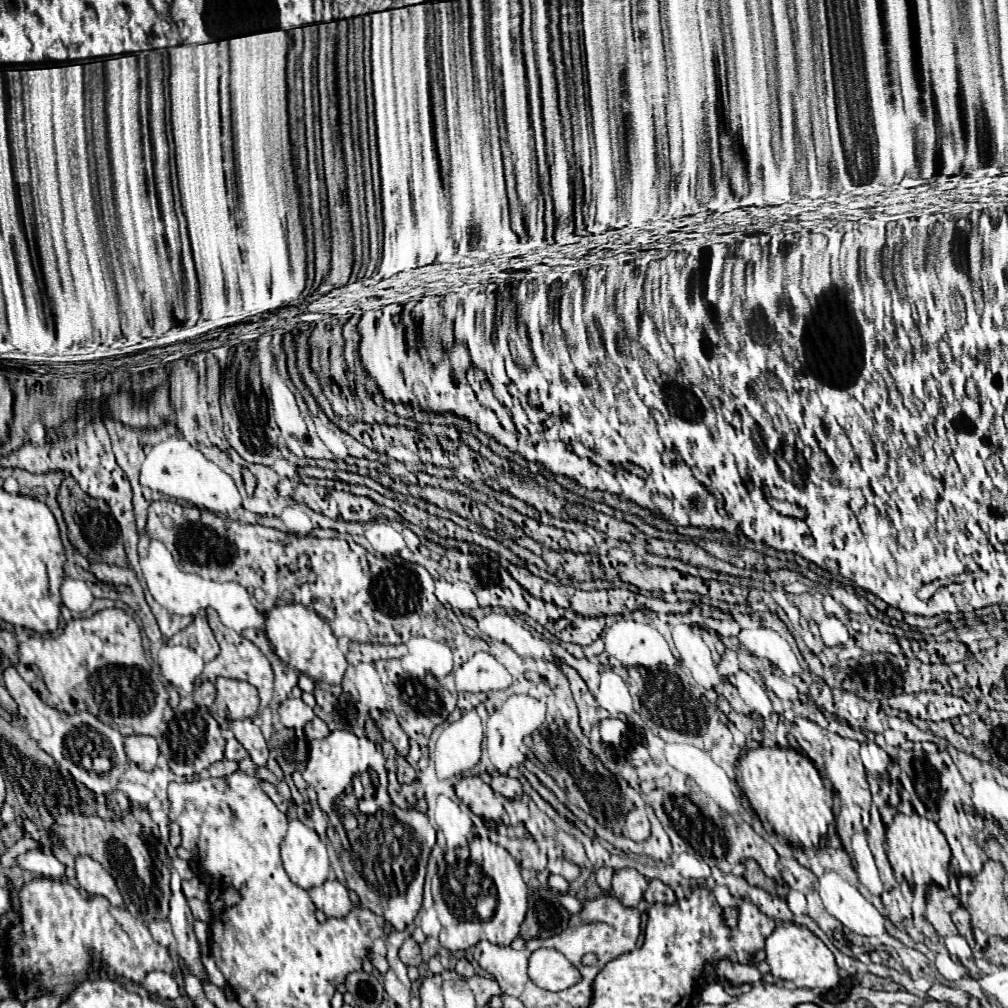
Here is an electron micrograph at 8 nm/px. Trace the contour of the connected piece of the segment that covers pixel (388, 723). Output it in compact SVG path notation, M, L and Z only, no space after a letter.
M382 712L382 718L380 718L378 726L380 726L382 736L394 744L394 748L398 750L398 754L406 756L408 754L408 736L400 728L400 724L396 720L396 714L394 712Z

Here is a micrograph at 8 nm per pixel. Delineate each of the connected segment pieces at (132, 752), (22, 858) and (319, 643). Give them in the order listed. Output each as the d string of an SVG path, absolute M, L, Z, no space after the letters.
M128 736L126 738L126 754L130 762L134 762L138 768L150 772L156 768L158 758L158 744L152 736Z
M28 850L16 858L16 864L24 870L34 872L36 876L43 876L60 880L64 876L65 866L56 860L52 854L44 854L42 850Z
M284 604L274 606L266 614L266 638L274 650L274 654L288 664L290 668L296 668L298 672L310 676L316 682L326 684L340 684L344 672L346 672L346 658L342 650L338 648L336 636L332 634L330 626L316 616L310 608L302 604Z

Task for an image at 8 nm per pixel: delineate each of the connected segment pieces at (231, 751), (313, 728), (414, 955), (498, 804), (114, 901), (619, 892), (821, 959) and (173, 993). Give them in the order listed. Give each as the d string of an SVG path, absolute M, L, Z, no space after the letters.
M224 730L224 738L226 738L226 750L224 750L224 756L226 756L228 760L236 760L236 762L240 762L242 758L248 756L248 752L244 750L244 746L232 736L230 730Z
M314 718L312 722L308 722L306 728L304 728L304 732L306 732L306 737L309 741L326 738L330 734L326 722L322 722L320 718Z
M408 938L404 940L404 944L400 946L400 952L398 952L400 960L406 964L406 966L418 966L422 962L422 956L420 956L420 946Z
M464 776L462 780L458 780L456 784L456 796L470 806L470 810L480 816L480 818L488 818L488 820L500 820L504 806L502 806L502 798L494 794L494 790L484 784L478 776Z
M76 856L76 878L78 878L78 884L88 894L104 896L116 908L124 906L122 894L118 892L118 886L114 882L114 878L102 868L100 862L92 860L90 856Z
M616 870L612 880L612 892L626 908L636 908L638 902L644 898L646 888L648 880L644 880L644 876L640 876L636 870Z
M790 924L786 928L776 928L766 940L766 962L770 964L770 972L774 978L792 982L796 988L824 988L830 990L838 984L838 966L834 954L826 948L826 944L814 936L810 930L800 928L798 924Z
M150 972L144 978L142 986L154 998L160 998L160 1000L174 1000L174 998L178 998L178 984L176 984L174 976L168 974L168 972Z

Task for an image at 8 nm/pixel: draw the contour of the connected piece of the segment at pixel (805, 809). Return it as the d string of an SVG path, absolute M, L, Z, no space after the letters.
M766 748L748 750L740 760L742 790L758 814L764 814L774 832L784 840L812 838L820 846L828 826L834 822L832 816L832 792L824 786L818 770L808 756L798 754L792 748Z

